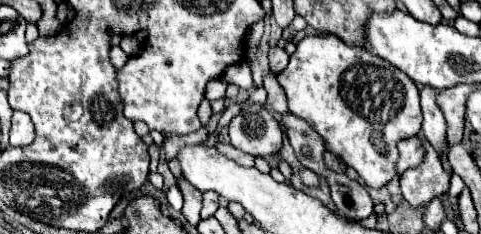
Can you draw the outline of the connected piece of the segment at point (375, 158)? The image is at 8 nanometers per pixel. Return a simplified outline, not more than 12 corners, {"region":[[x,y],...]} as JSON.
{"region":[[338,36],[278,74],[288,108],[370,188],[422,128],[416,84]]}

